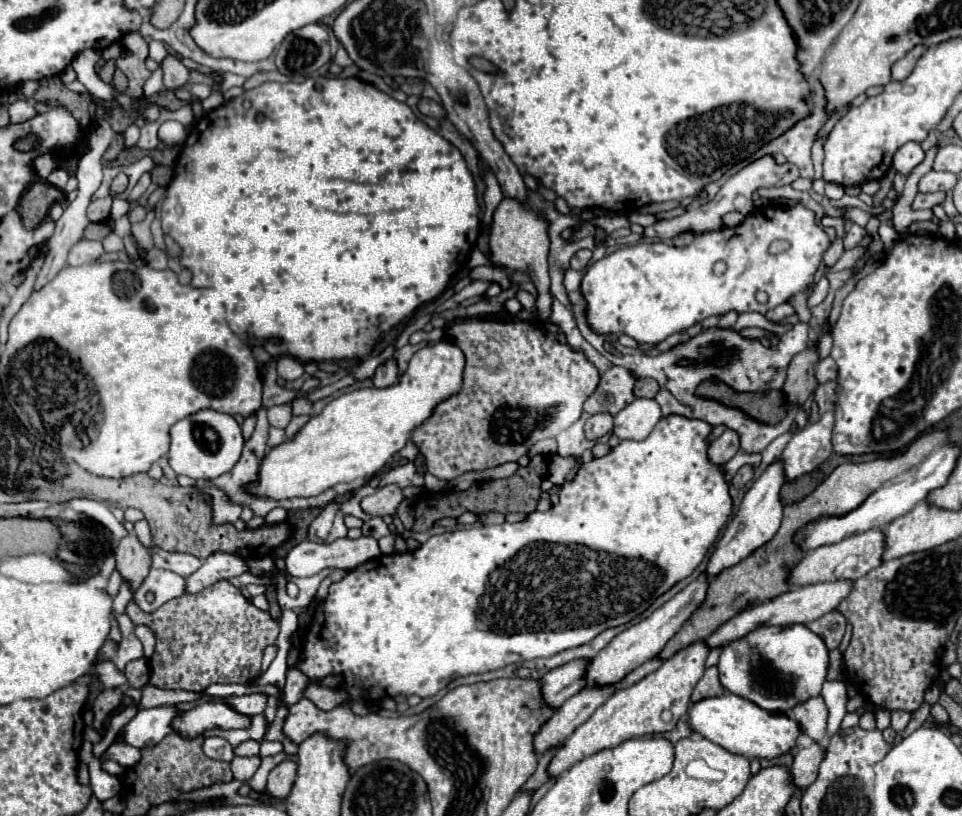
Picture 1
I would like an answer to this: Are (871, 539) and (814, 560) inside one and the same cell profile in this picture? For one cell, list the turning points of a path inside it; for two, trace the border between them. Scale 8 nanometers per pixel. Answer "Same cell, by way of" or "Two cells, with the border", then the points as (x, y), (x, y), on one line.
Same cell, by way of (845, 551)

